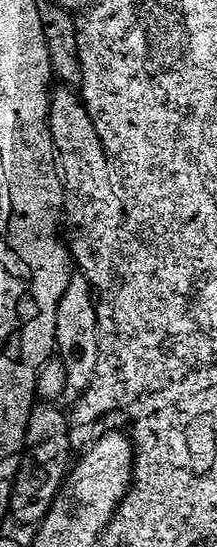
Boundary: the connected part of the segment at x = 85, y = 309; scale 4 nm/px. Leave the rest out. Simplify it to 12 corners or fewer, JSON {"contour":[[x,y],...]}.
{"contour":[[70,275],[56,307],[54,347],[76,403],[98,364],[94,291]]}

